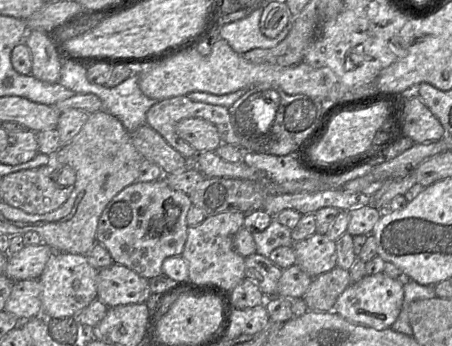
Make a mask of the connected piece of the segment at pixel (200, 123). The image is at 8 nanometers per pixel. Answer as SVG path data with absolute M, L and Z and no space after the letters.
M203 118L182 119L175 125L175 132L197 153L215 152L222 144L215 125Z

